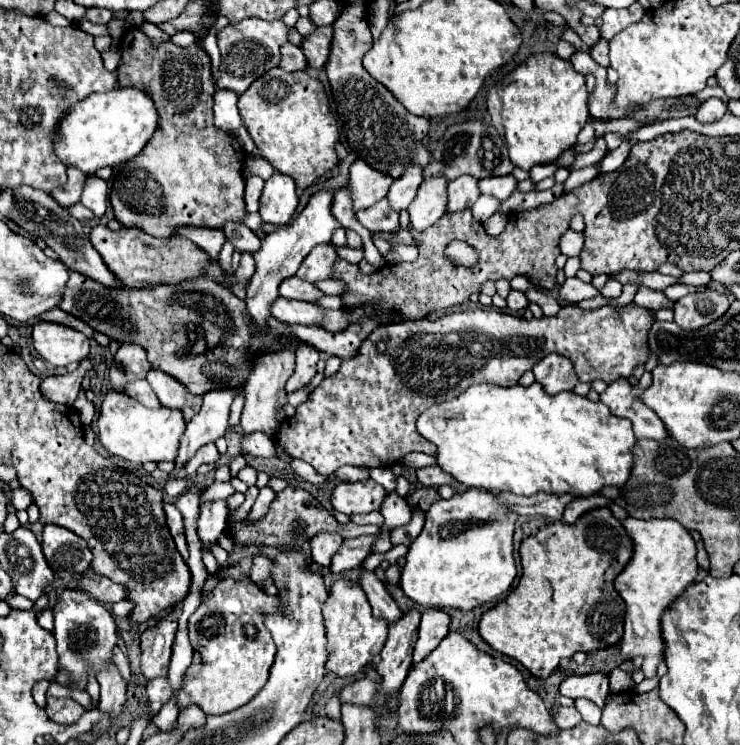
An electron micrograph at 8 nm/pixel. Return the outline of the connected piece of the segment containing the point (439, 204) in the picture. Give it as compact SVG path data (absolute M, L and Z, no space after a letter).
M439 176L423 180L423 186L419 186L415 200L409 204L411 228L425 230L445 214L447 182L449 182L447 178L439 178Z

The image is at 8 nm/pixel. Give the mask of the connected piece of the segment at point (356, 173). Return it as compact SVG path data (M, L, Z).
M357 160L351 166L351 180L349 180L355 210L369 208L381 198L385 198L391 182L393 178L387 178L387 174L379 174L379 170L371 170L367 162Z

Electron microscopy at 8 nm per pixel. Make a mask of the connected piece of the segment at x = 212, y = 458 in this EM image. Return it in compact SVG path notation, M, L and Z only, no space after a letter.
M215 444L201 446L201 448L195 452L195 456L187 462L185 472L187 472L189 476L193 476L193 474L195 474L195 470L197 470L201 464L207 464L207 462L217 462L217 460L219 460L219 452L217 452Z

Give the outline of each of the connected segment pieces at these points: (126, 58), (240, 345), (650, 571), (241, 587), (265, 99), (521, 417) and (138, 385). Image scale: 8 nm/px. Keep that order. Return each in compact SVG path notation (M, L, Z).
M131 30L129 36L131 42L125 44L129 54L121 54L123 58L117 68L117 86L133 86L147 92L159 112L159 126L143 152L127 160L113 176L113 188L109 198L115 218L123 226L137 226L147 234L159 238L173 236L179 226L221 228L225 222L241 222L241 218L247 214L243 200L245 180L241 178L245 152L241 146L239 150L235 150L233 134L227 134L213 124L215 80L211 76L209 54L201 48L199 38L193 46L179 48L173 42L153 44L149 36L145 36L141 30Z
M71 272L59 308L119 344L139 344L155 370L175 376L193 396L219 390L219 386L239 386L241 390L255 360L245 358L251 344L245 302L207 276L171 286L107 288L79 272Z
M625 518L623 528L631 534L635 554L627 562L629 566L615 578L615 590L625 600L625 634L621 638L621 652L625 658L643 656L641 670L645 678L653 678L657 664L663 662L663 640L659 618L661 612L689 586L697 576L697 560L695 560L695 540L691 534L675 520L639 520Z
M219 578L217 586L187 622L189 642L201 654L201 664L187 668L183 686L177 692L179 712L195 704L205 714L227 714L245 706L263 688L275 658L275 644L263 624L263 616L275 610L277 604L277 596L265 594L251 578Z
M271 68L239 96L239 112L261 156L269 160L275 170L291 176L297 188L311 186L337 166L335 144L339 142L339 128L329 112L323 84L309 72Z
M533 382L527 388L523 388L519 384L509 386L509 388L501 388L497 384L473 384L465 392L461 392L459 396L443 402L443 404L433 404L431 408L427 408L417 418L417 432L435 444L437 466L441 466L441 470L445 470L445 474L451 474L457 482L465 484L467 488L475 486L475 488L485 488L485 490L495 490L495 492L513 492L513 494L523 494L523 496L533 496L537 492L549 492L549 494L569 492L573 496L583 498L583 496L591 496L591 494L599 492L603 486L621 486L623 482L627 482L627 478L631 474L631 466L633 466L631 448L637 442L633 436L633 430L631 430L631 422L625 418L617 418L617 416L609 414L609 408L605 404L589 402L585 396L579 396L575 392L559 392L555 396L549 396L539 382Z
M137 380L137 382L127 384L127 386L123 388L123 392L129 394L131 398L143 402L143 406L147 406L147 408L159 408L159 406L161 406L159 400L155 398L155 392L151 390L151 386L149 386L145 380Z

